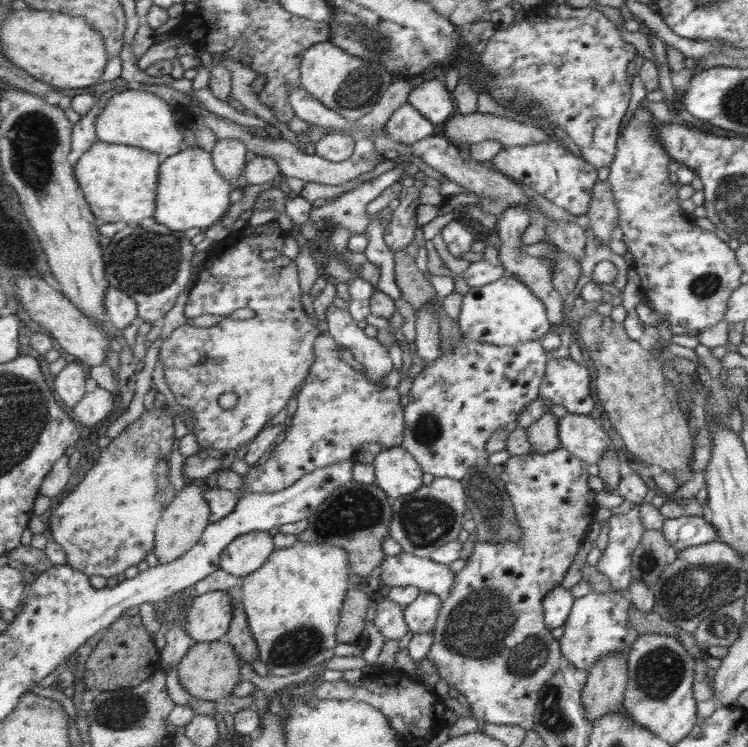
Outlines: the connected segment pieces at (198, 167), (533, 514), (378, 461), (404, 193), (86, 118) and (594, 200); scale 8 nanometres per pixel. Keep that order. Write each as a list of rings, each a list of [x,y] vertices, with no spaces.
[[[200,147],[185,148],[166,157],[159,166],[155,211],[152,220],[170,230],[186,231],[192,227],[208,229],[220,221],[230,206],[230,191],[234,190],[214,168],[211,153]]]
[[[558,447],[545,454],[533,452],[511,456],[503,466],[501,477],[522,529],[522,538],[518,542],[504,541],[501,545],[494,545],[494,541],[479,541],[474,546],[464,568],[455,572],[455,585],[451,586],[450,594],[442,599],[432,632],[433,646],[426,659],[439,669],[442,680],[466,696],[469,710],[480,722],[521,726],[530,731],[535,725],[540,690],[546,687],[560,666],[566,666],[559,640],[552,637],[551,630],[545,625],[542,602],[553,588],[561,586],[578,548],[588,539],[586,531],[596,520],[599,506],[595,502],[595,492],[588,486],[589,465],[565,448]]]
[[[401,446],[382,448],[371,466],[376,471],[374,484],[391,499],[416,493],[423,486],[420,465]]]
[[[415,185],[404,187],[400,193],[400,205],[393,210],[392,217],[384,227],[383,238],[385,243],[394,252],[404,249],[414,241],[416,224],[416,208],[421,204],[419,201],[419,188]]]
[[[96,102],[92,110],[82,115],[80,122],[76,122],[72,128],[71,149],[67,159],[72,167],[78,162],[78,159],[96,142],[95,123],[98,116],[102,114],[102,108]]]
[[[597,179],[593,186],[589,209],[582,219],[584,226],[590,226],[596,238],[608,244],[612,229],[618,224],[618,219],[618,207],[613,199],[611,184],[607,180]]]

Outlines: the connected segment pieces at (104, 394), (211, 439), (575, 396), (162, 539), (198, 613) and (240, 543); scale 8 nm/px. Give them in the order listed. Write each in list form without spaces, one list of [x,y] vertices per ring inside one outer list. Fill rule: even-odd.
[[[100,387],[84,396],[72,407],[72,418],[85,427],[94,426],[104,420],[114,408],[118,396]]]
[[[270,221],[258,226],[244,228],[236,227],[240,238],[227,236],[217,247],[208,251],[207,259],[201,265],[198,278],[189,290],[184,316],[196,319],[205,314],[224,316],[214,327],[193,326],[182,324],[178,326],[166,340],[162,341],[159,350],[159,360],[163,364],[164,378],[178,406],[189,408],[195,418],[195,436],[201,450],[208,447],[235,452],[238,446],[249,443],[270,423],[280,410],[287,406],[292,398],[293,390],[305,383],[310,367],[315,361],[314,341],[321,333],[306,311],[302,308],[300,298],[303,296],[299,287],[298,269],[294,260],[286,256],[276,256],[272,260],[260,257],[262,250],[279,250],[284,248],[286,233],[277,223]],[[230,254],[242,254],[232,258]],[[248,306],[255,316],[246,320],[230,319],[229,315],[237,308]],[[234,392],[238,396],[237,404],[232,409],[224,410],[218,404],[220,394]]]
[[[569,357],[548,359],[539,396],[564,406],[568,413],[589,415],[594,410],[590,397],[590,371]]]
[[[196,481],[184,488],[174,496],[172,503],[164,509],[160,522],[156,524],[156,544],[153,552],[159,564],[166,564],[180,558],[198,543],[202,537],[202,532],[210,524],[210,503],[204,499],[206,486],[200,481]]]
[[[214,590],[192,598],[185,631],[195,642],[220,640],[230,626],[234,612],[231,592]]]
[[[256,530],[242,534],[224,548],[219,568],[228,574],[245,577],[258,570],[274,549],[269,532]]]

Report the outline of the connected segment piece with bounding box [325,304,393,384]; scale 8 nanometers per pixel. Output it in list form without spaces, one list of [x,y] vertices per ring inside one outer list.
[[[331,304],[325,312],[329,335],[342,350],[360,362],[363,374],[370,382],[381,384],[382,378],[392,372],[392,359],[387,348],[376,337],[370,337],[359,328],[347,308],[338,308]]]

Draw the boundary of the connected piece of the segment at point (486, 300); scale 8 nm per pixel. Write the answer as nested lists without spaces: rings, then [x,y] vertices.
[[[503,276],[484,286],[470,287],[462,298],[457,323],[462,336],[494,346],[514,346],[539,341],[550,330],[545,306],[525,284],[515,276]]]

